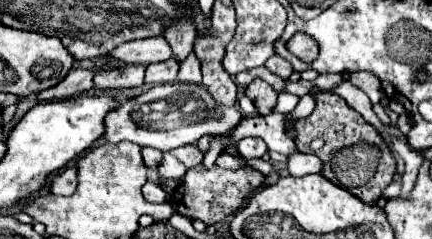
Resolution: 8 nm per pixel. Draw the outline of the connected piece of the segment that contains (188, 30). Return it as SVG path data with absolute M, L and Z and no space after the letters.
M181 19L181 21L177 21L177 23L173 23L171 27L165 29L165 37L169 39L173 57L177 61L183 61L193 51L197 31L195 31L195 25L193 25L191 19Z

